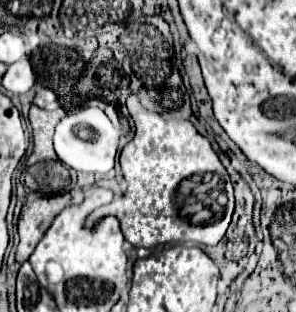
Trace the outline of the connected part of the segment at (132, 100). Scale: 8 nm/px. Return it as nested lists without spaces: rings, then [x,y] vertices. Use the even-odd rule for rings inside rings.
[[[133,94],[127,98],[127,110],[137,128],[135,138],[121,150],[119,158],[127,192],[109,204],[109,212],[119,220],[125,240],[135,248],[155,248],[157,244],[185,240],[215,246],[217,218],[221,218],[221,212],[227,212],[225,216],[233,212],[233,188],[231,182],[223,184],[217,176],[217,152],[191,122],[165,120],[161,114],[145,110]],[[219,196],[223,196],[221,212],[217,210]],[[203,210],[211,212],[211,216],[201,218]]]

